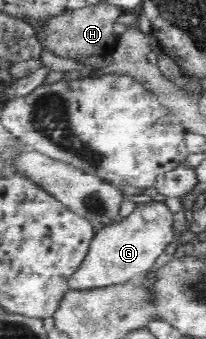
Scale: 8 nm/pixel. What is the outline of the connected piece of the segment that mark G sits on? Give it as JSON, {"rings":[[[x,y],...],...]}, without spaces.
{"rings":[[[151,200],[139,204],[129,217],[109,227],[97,228],[81,266],[68,279],[71,290],[95,290],[117,284],[147,273],[174,239],[173,215],[165,202]]]}

